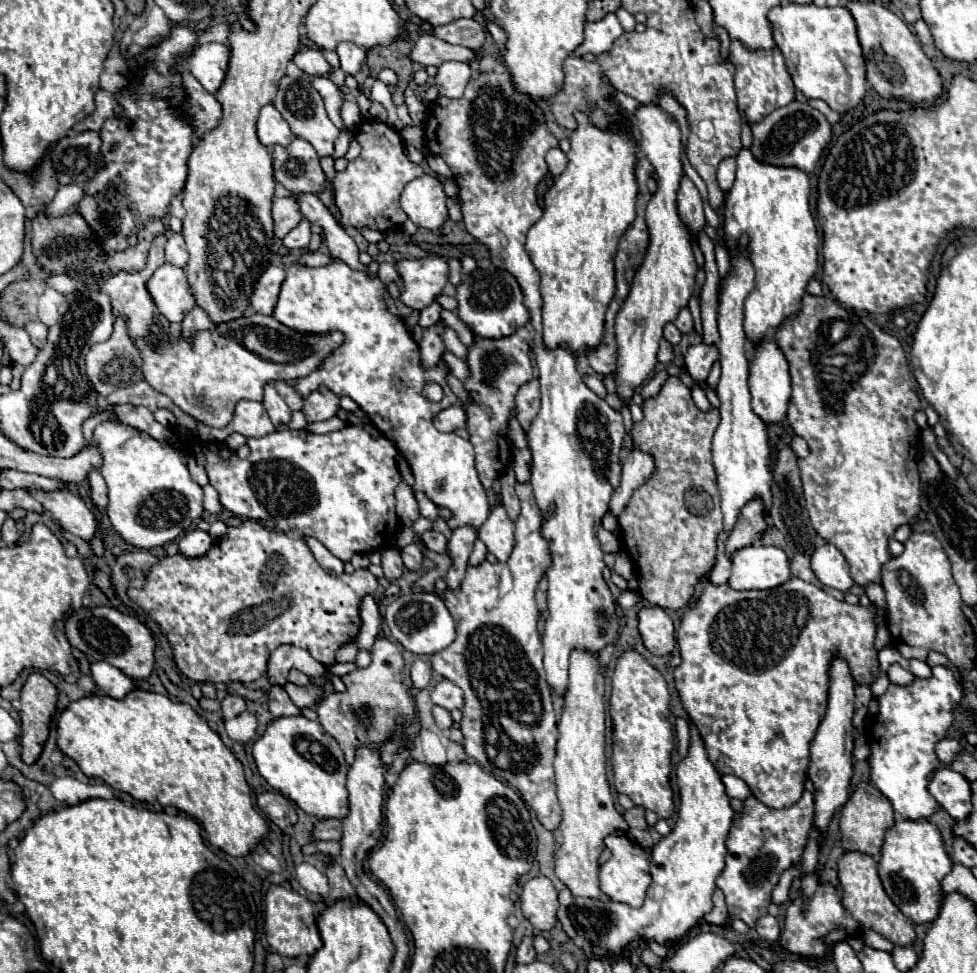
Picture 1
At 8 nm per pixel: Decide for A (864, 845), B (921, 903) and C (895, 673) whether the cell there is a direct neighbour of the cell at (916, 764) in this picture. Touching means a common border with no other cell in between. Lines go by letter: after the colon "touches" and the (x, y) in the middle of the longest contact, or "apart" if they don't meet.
A: touches (885, 798)
B: touches (912, 820)
C: touches (903, 685)

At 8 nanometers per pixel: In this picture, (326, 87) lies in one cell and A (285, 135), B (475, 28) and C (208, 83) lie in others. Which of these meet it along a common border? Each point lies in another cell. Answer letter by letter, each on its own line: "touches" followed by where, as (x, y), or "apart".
A: apart
B: apart
C: apart

